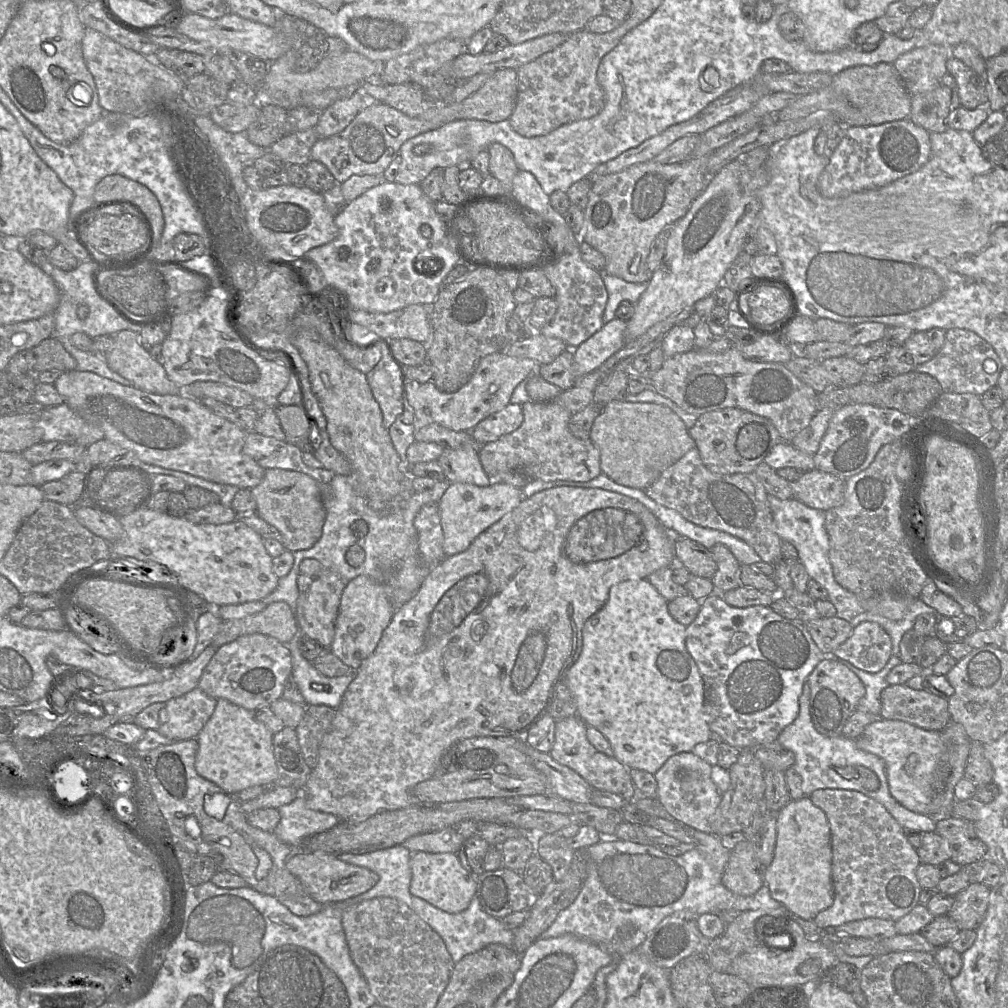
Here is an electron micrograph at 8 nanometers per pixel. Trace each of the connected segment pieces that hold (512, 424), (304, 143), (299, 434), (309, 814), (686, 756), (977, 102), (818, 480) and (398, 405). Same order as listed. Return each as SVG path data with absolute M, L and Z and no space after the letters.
M509 403L480 421L470 434L479 446L494 442L518 429L524 421L522 405Z
M315 127L285 135L274 143L269 151L286 166L306 165L311 159L311 149L318 140Z
M280 405L275 407L286 441L295 444L302 453L316 451L312 446L310 435L310 418L305 409L299 405Z
M303 794L278 810L280 821L274 833L292 847L301 847L306 838L332 829L342 822L333 814L309 809Z
M692 752L671 756L654 774L657 799L675 820L696 830L712 834L710 818L722 800L722 794L711 779L712 766Z
M950 56L946 62L948 73L957 83L960 106L968 110L987 107L988 83L962 61Z
M818 469L805 471L795 482L790 482L793 498L806 506L822 511L844 502L845 480Z
M380 340L382 358L367 375L372 394L380 406L383 426L389 429L403 413L404 381L399 363L394 359L389 343Z

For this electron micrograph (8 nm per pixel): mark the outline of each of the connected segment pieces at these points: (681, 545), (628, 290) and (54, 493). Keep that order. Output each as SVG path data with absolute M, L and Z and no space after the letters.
M677 537L676 564L683 565L694 576L712 579L717 564L710 549L686 537Z
M602 273L602 278L608 292L608 300L603 313L604 324L616 318L616 310L623 300L636 304L649 285L649 281L630 283L619 277L605 273Z
M73 471L64 477L47 482L40 488L45 500L76 506L83 495L85 471Z

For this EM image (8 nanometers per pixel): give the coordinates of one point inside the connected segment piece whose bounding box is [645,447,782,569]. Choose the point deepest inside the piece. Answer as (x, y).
(737, 504)

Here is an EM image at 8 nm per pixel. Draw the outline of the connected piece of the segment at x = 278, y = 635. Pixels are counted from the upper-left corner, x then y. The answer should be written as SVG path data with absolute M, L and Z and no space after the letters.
M277 601L269 604L256 614L223 621L210 645L219 648L240 636L254 633L268 635L274 637L280 643L286 643L298 631L299 625L294 611L286 602Z

